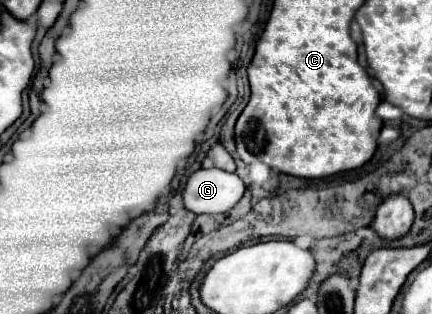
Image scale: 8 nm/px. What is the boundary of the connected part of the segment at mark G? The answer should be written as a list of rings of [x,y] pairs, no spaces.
[[[200,168],[188,176],[182,188],[182,202],[184,208],[196,216],[224,214],[238,204],[244,190],[238,174]]]

